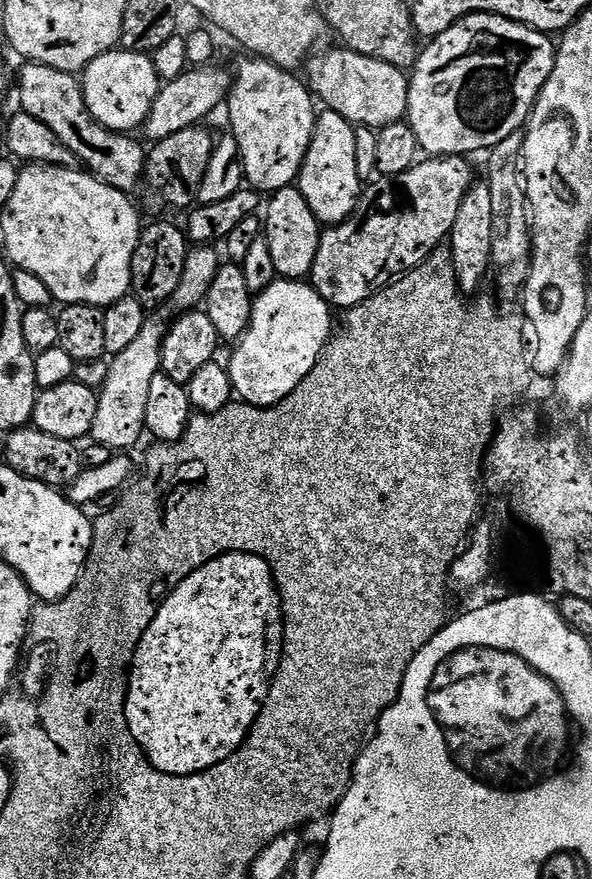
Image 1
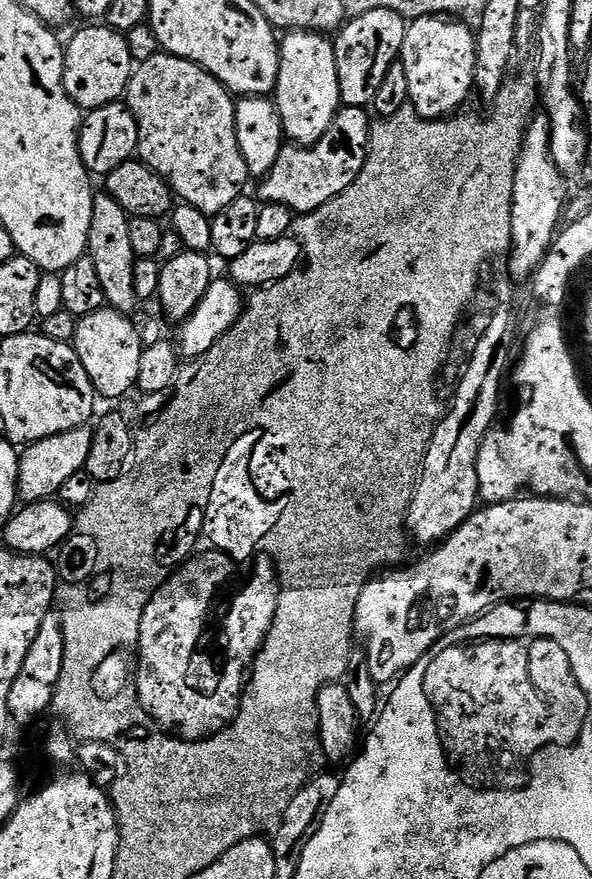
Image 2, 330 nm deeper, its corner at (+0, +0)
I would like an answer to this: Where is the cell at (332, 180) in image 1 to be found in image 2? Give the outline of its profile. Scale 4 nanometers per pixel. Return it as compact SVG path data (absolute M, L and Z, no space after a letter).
M319 32L287 33L280 40L280 69L274 93L274 103L284 135L293 145L316 144L330 130L336 113L340 111L340 87L338 86L338 66L336 46L327 35Z

